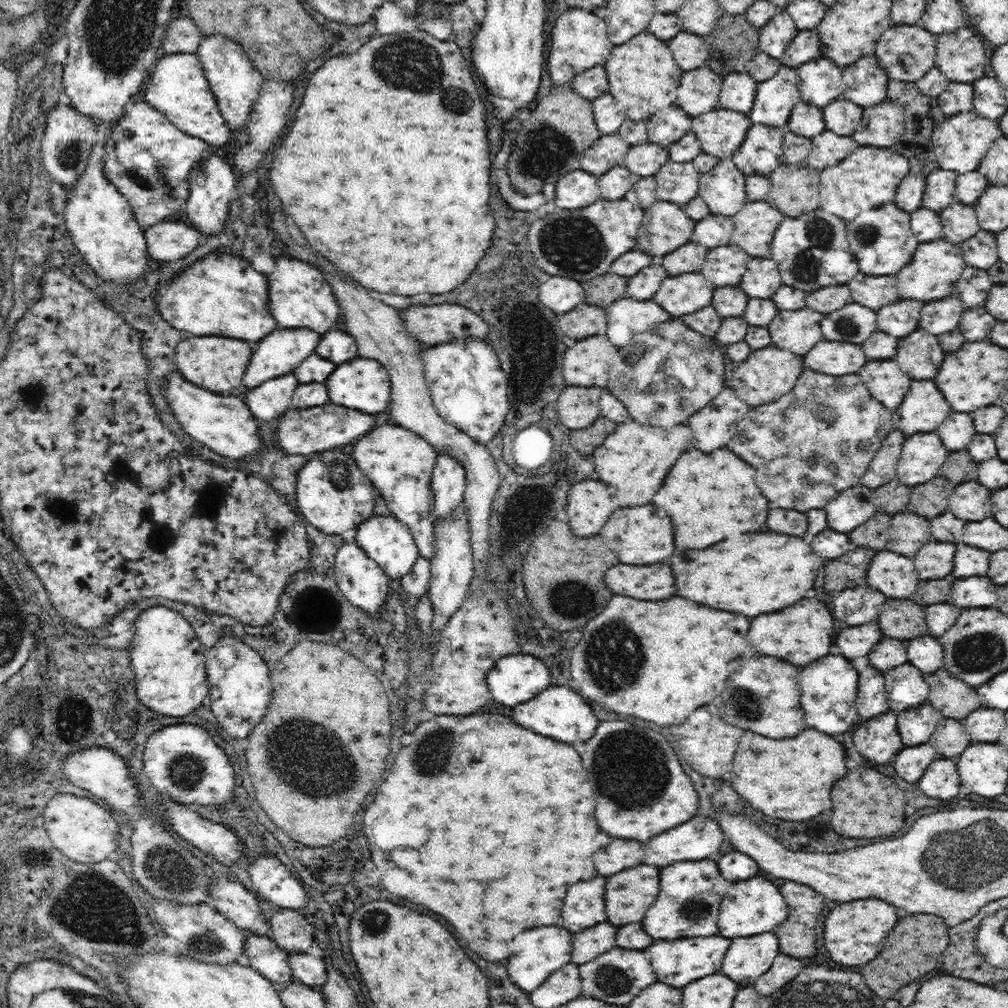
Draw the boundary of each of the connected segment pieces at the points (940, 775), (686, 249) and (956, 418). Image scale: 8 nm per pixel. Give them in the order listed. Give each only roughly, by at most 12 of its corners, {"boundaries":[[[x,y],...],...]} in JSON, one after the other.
{"boundaries":[[[934,760],[918,782],[930,798],[954,798],[956,762]],[[680,246],[656,262],[670,276],[701,270],[707,248]],[[952,412],[936,431],[950,452],[967,448],[977,432],[966,412]]]}

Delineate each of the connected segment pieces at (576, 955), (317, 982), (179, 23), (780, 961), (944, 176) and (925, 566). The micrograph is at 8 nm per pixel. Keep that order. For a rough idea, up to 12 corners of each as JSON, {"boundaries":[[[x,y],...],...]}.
{"boundaries":[[[616,926],[574,934],[572,962],[583,965],[616,946]],[[290,953],[293,979],[316,989],[326,982],[324,958]],[[191,15],[173,18],[161,54],[196,53],[201,31]],[[779,952],[754,986],[768,996],[802,970],[798,958]],[[956,171],[928,172],[921,207],[940,212],[956,202]],[[924,544],[915,554],[920,581],[944,578],[956,546]]]}

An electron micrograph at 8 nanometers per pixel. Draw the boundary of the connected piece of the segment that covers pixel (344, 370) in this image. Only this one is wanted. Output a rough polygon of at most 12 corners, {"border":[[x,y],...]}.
{"border":[[373,358],[340,364],[329,400],[368,414],[391,399],[386,368]]}

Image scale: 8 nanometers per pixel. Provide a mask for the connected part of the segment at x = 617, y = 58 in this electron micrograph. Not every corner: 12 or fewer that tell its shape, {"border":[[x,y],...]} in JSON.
{"border":[[650,28],[613,46],[609,92],[627,118],[676,104],[682,70]]}

